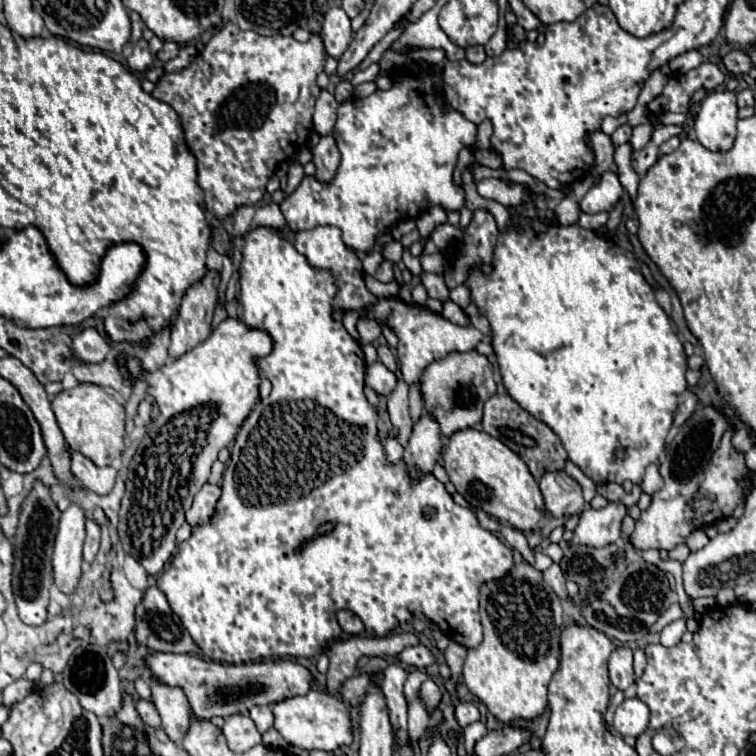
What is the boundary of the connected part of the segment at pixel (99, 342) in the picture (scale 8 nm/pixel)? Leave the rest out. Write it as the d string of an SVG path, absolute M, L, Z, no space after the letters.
M89 327L73 337L73 351L85 363L101 363L111 351L111 343L95 327Z

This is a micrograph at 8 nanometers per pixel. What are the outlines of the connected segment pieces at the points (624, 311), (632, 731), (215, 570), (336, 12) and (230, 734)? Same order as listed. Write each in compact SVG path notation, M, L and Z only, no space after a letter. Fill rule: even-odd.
M511 217L511 227L501 229L497 245L493 249L493 261L491 261L491 273L485 273L481 267L475 267L469 271L469 277L465 285L471 291L471 303L477 305L479 313L489 321L491 335L493 335L493 351L499 363L499 371L503 377L503 385L507 387L509 395L535 419L547 423L555 435L561 439L569 459L593 481L633 481L641 483L645 467L653 461L657 461L657 453L663 451L665 435L673 423L673 413L679 405L679 397L687 389L685 373L687 373L687 355L683 351L683 343L673 333L671 319L667 313L659 307L655 299L655 291L651 285L643 279L637 259L633 261L633 253L619 247L613 239L597 235L597 231L581 229L579 223L573 225L559 225L555 221L543 221L543 219L531 219L531 217Z
M637 697L625 699L615 711L613 725L621 735L639 737L647 729L647 723L649 723L649 707Z
M259 227L247 235L243 235L243 261L239 265L239 275L241 275L241 305L243 305L243 321L249 325L249 329L261 329L269 333L273 341L273 351L267 357L257 357L257 369L261 375L265 375L273 389L269 395L269 405L265 405L265 411L259 413L249 413L245 423L241 425L241 431L235 437L235 443L231 447L231 459L225 467L223 473L223 495L217 503L217 513L209 521L209 525L193 529L193 535L183 541L177 547L177 553L173 555L171 567L157 577L157 587L167 595L167 601L173 609L173 613L179 615L183 625L187 627L189 635L193 641L203 649L203 655L215 661L225 661L225 663L249 663L249 661L265 661L265 659L275 659L275 657L313 657L321 653L327 645L335 643L341 639L343 631L335 619L335 613L339 609L349 609L355 615L361 617L365 631L369 635L387 635L393 631L401 621L409 621L415 611L421 611L425 617L429 617L437 627L453 641L465 645L465 647L475 647L481 643L481 621L479 621L479 585L485 581L493 581L503 577L511 567L511 551L507 545L503 545L491 531L485 531L479 525L477 515L467 509L457 505L451 495L445 491L443 483L439 483L433 475L425 475L419 479L415 487L409 485L409 479L405 477L405 465L399 463L395 467L387 465L385 451L377 433L377 409L367 401L363 393L365 385L365 359L359 343L351 339L351 335L345 331L345 327L337 321L333 321L333 309L331 301L337 293L335 281L329 271L315 269L307 263L303 255L297 253L297 249L273 233L267 227ZM425 505L437 507L437 517L427 521L421 515L421 509ZM323 521L333 521L337 527L333 529L331 535L317 537L313 543L309 543L303 551L301 557L295 557L295 547L305 539L311 539L315 535L315 529Z
M329 7L321 21L321 39L325 45L327 55L339 59L345 49L349 47L351 39L353 39L353 29L351 29L351 19L347 17L347 13L341 7Z
M233 715L225 719L223 735L229 743L229 749L235 753L249 751L251 747L261 743L261 733L257 731L255 723L247 715Z

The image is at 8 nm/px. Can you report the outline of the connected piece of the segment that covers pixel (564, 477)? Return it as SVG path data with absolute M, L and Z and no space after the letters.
M563 469L545 473L539 481L539 487L545 495L545 507L549 515L561 517L565 513L581 513L583 511L583 489L581 485L569 477Z

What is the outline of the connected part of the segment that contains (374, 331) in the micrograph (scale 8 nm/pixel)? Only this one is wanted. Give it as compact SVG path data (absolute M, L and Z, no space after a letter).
M359 319L357 331L359 331L359 337L361 337L363 345L373 343L381 337L381 325L377 321L371 321L371 319Z

